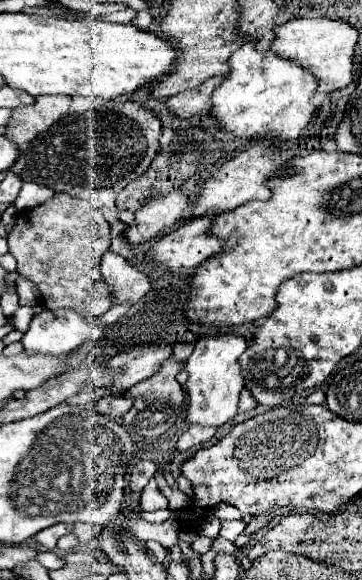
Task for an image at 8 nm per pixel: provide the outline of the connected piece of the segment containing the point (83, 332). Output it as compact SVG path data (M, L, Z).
M71 309L43 311L35 315L29 331L23 335L21 345L29 355L61 355L77 349L87 339L97 341L101 337L101 327L95 321L87 321L85 315L73 313Z

